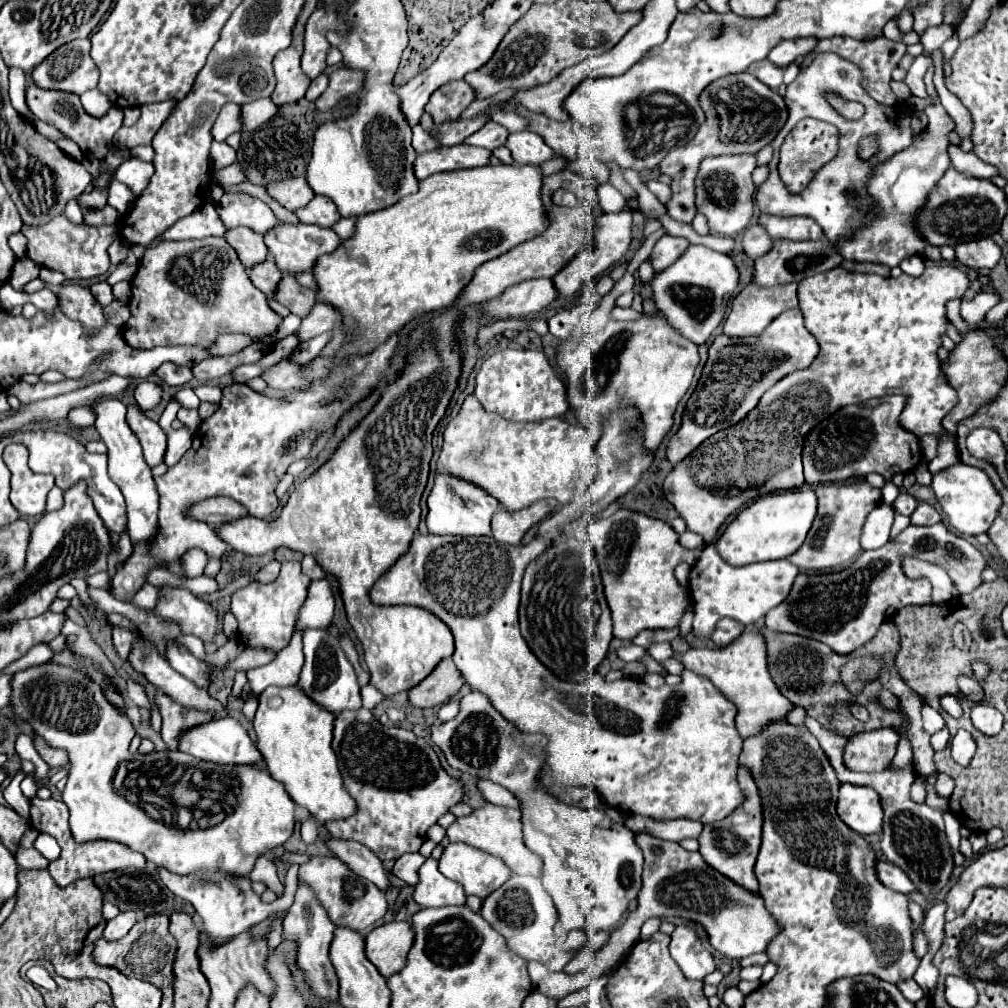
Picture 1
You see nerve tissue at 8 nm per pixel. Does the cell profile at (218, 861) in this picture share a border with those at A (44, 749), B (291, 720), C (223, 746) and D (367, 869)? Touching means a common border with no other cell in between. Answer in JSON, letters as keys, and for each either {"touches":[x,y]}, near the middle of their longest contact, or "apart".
{"A":{"touches":[54,747]},"B":{"touches":[281,782]},"C":{"touches":[214,762]},"D":"apart"}

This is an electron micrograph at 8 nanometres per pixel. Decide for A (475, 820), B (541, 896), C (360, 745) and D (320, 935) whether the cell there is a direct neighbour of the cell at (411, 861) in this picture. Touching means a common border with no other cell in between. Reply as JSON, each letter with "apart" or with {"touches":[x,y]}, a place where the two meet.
{"A":"apart","B":"apart","C":{"touches":[405,853]},"D":"apart"}

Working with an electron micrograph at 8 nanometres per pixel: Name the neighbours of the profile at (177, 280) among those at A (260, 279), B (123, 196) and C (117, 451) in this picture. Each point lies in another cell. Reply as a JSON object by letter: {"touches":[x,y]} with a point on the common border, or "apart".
{"A":{"touches":[255,285]},"B":"apart","C":"apart"}

